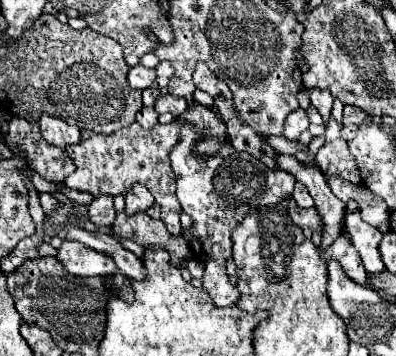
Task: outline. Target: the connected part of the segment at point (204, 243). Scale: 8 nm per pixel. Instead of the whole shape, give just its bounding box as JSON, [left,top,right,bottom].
[170,127,294,307]

